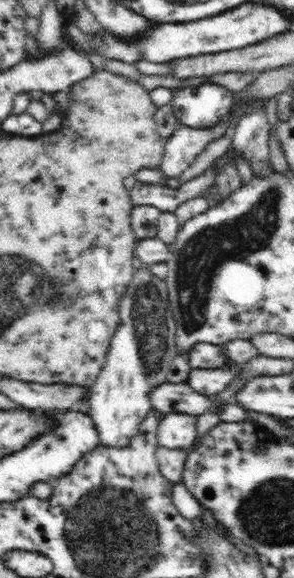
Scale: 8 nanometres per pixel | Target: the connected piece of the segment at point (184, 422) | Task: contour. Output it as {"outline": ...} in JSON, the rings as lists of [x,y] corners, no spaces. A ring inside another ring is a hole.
{"outline":[[[187,413],[163,415],[157,429],[157,440],[163,448],[190,448],[196,438],[196,416]]]}

